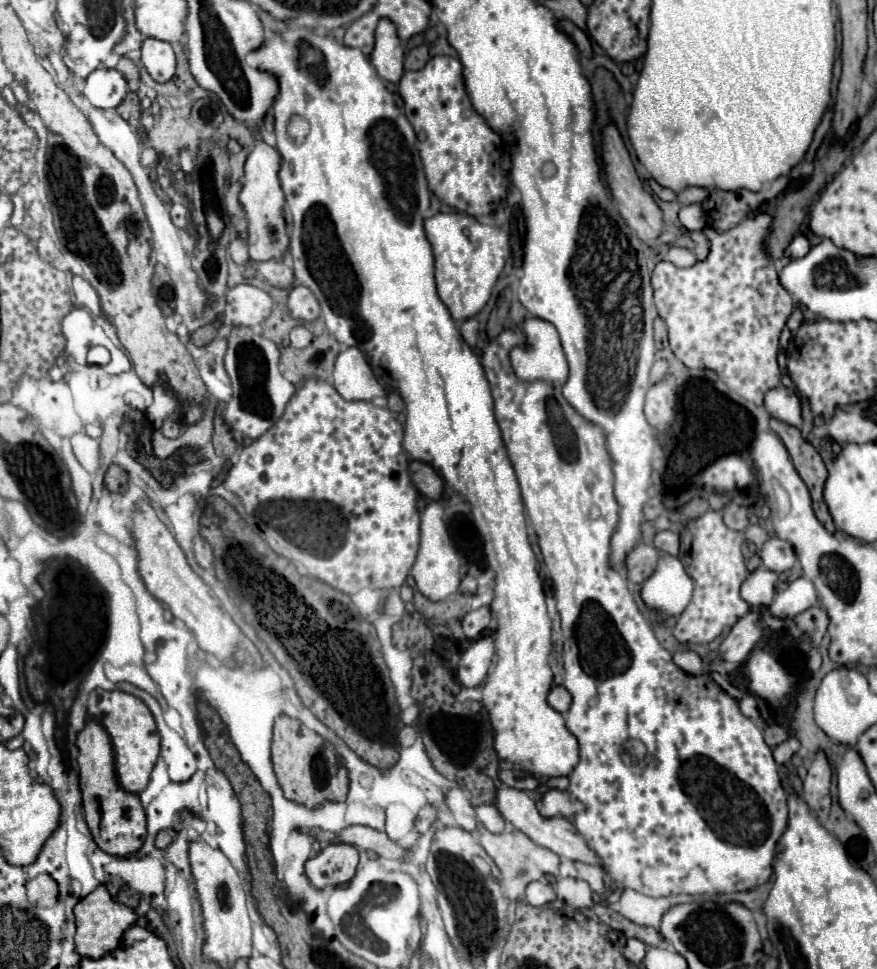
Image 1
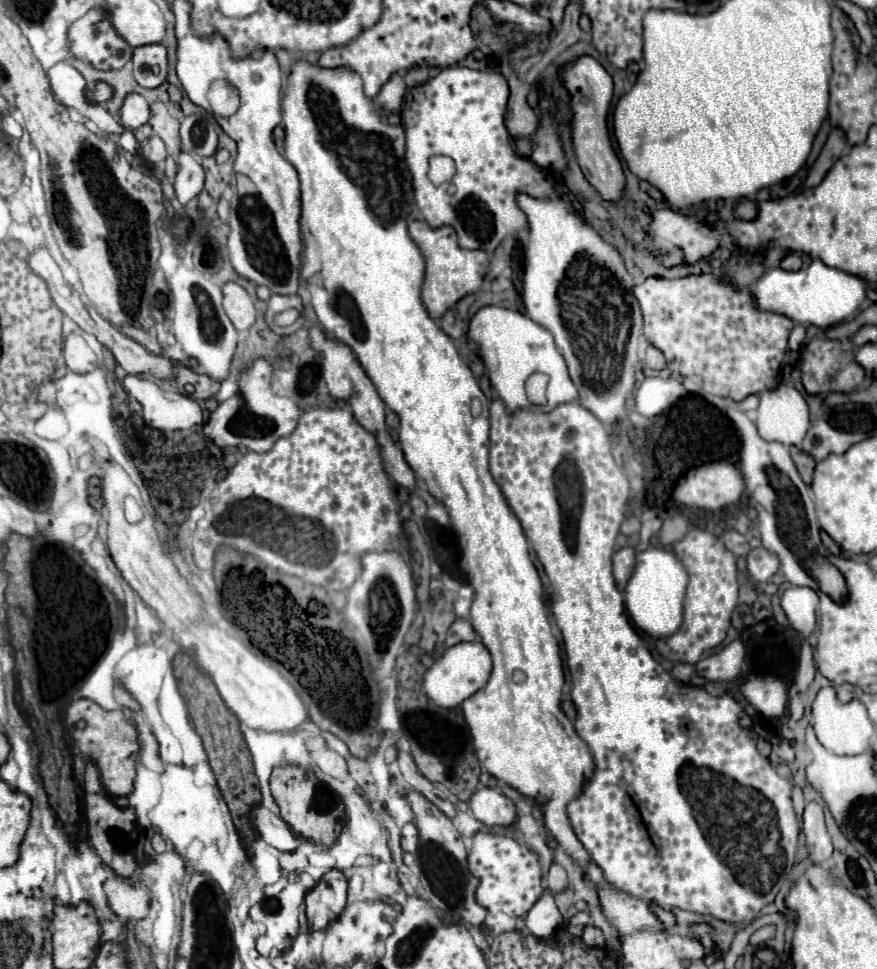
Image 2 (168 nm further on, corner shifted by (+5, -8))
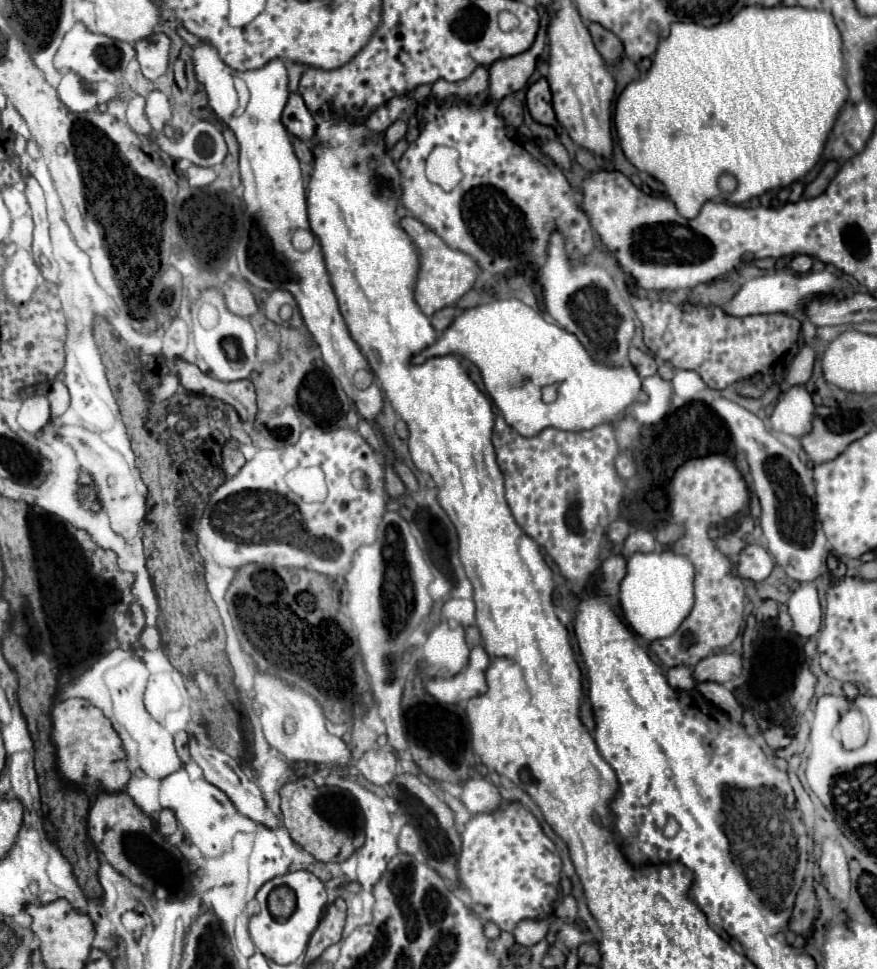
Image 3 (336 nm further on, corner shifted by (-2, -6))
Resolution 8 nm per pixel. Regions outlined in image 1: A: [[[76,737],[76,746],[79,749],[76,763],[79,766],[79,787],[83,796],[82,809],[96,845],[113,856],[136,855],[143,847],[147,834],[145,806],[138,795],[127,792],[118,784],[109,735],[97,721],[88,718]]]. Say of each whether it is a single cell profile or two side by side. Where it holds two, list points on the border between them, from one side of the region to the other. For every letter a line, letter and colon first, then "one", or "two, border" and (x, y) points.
A: one

